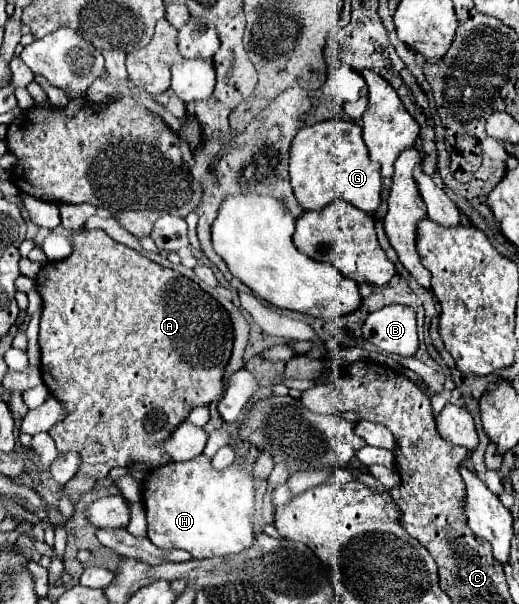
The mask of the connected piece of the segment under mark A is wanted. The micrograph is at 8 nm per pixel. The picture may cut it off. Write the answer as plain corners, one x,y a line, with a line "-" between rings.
101,229
75,233
73,235
73,253
63,261
47,263
41,269
41,273
37,275
35,283
43,297
43,315
41,315
41,331
39,331
43,383
49,387
51,395
55,399
59,399
67,409
67,417
61,423
53,425
53,429
49,429
49,435
53,437
59,453
77,451
81,455
79,473
91,475
93,479
103,479
109,475
109,471
113,467
127,467
133,461
145,459
153,467
167,463
169,459
157,447
161,443
161,439
169,437
173,433
173,429
181,421
187,419
187,415
191,413
193,407
209,405
213,399
219,399
219,395
223,393
223,373
225,373
225,367
229,363
233,349
233,325
231,325
227,311
209,293
205,293
195,281
179,275
173,269
167,269
167,267
161,267
161,265
149,261
147,257
139,255
137,251
133,251
117,241
111,241
111,237

